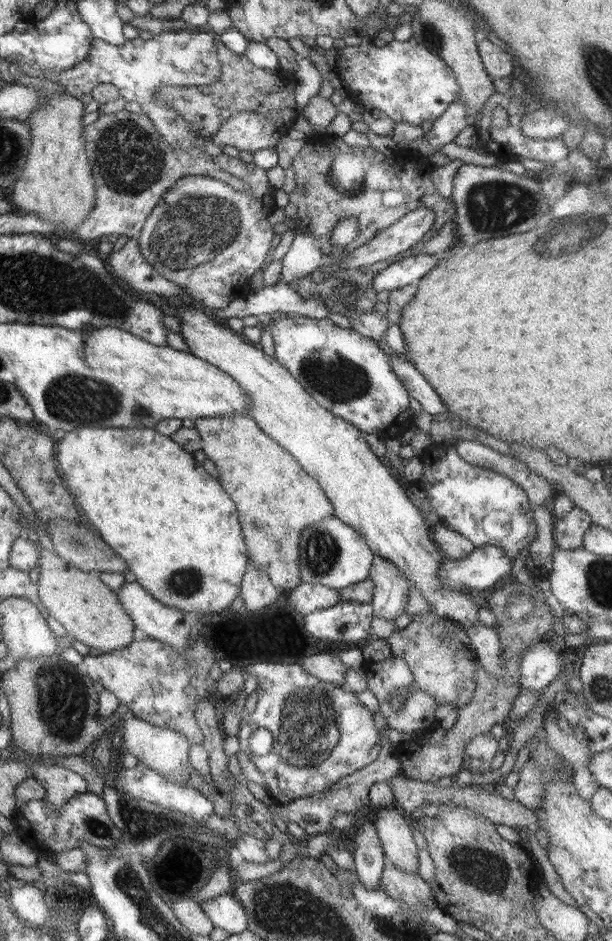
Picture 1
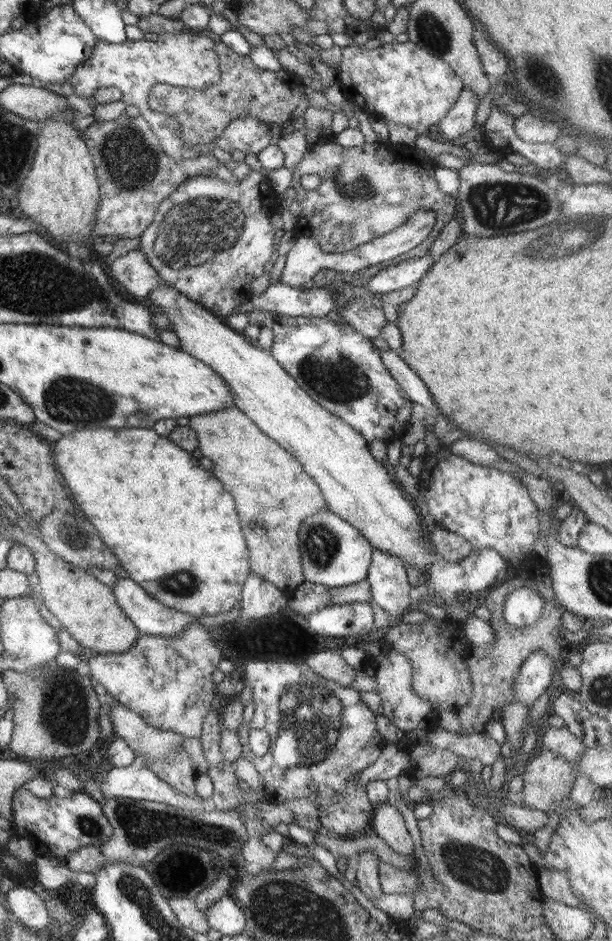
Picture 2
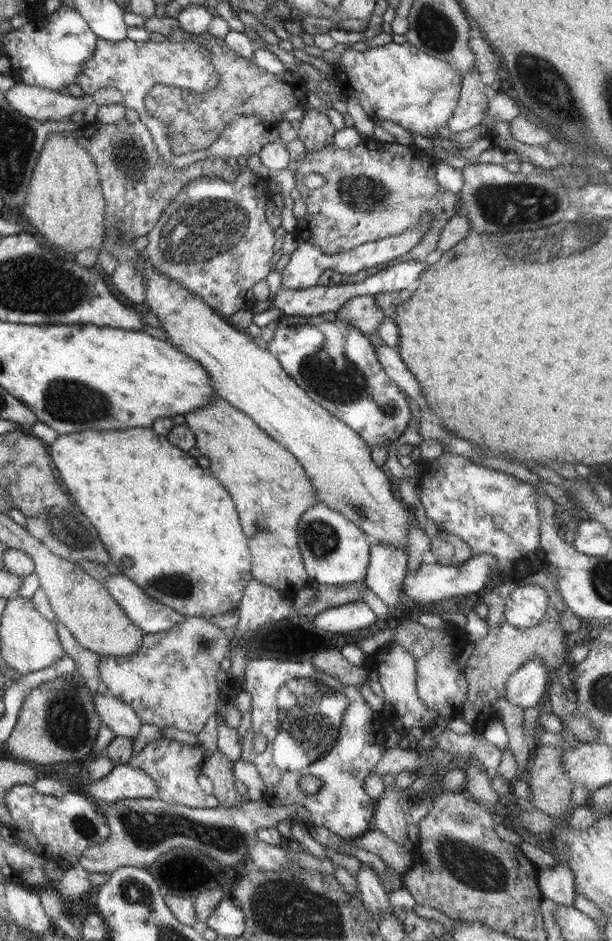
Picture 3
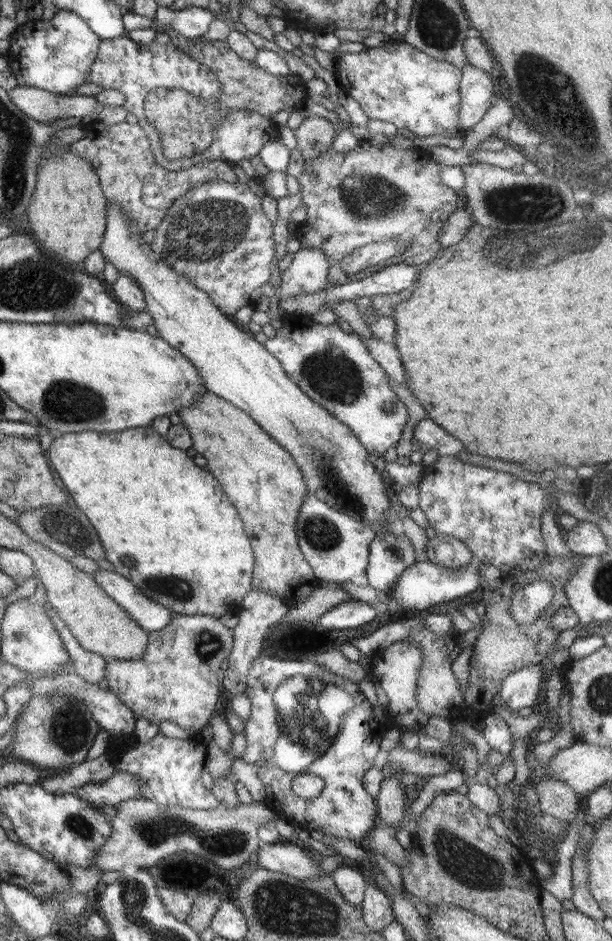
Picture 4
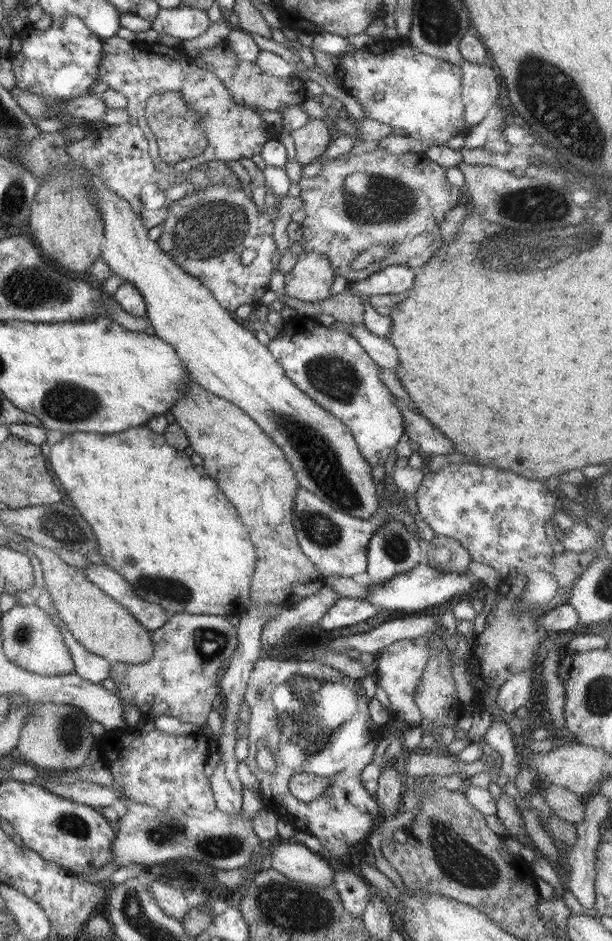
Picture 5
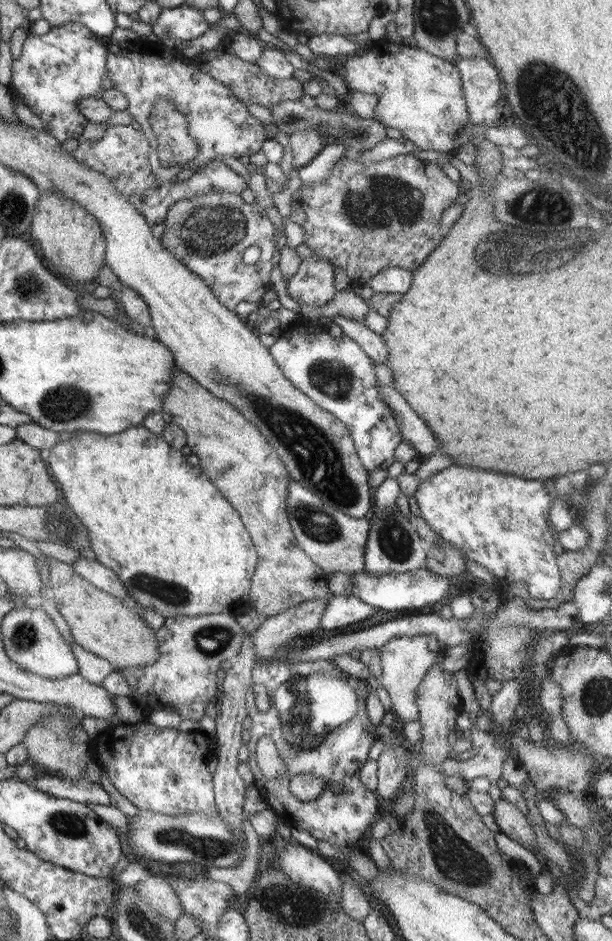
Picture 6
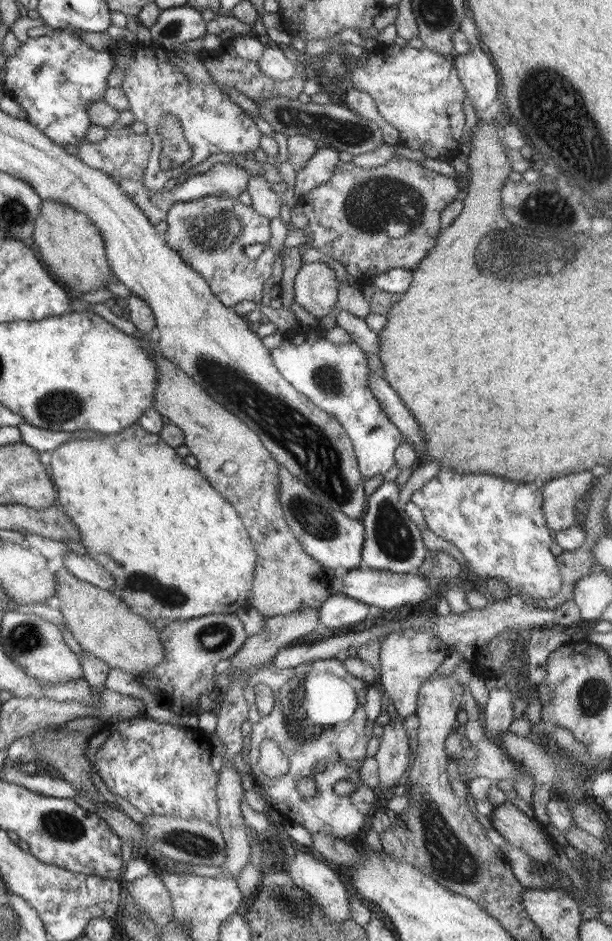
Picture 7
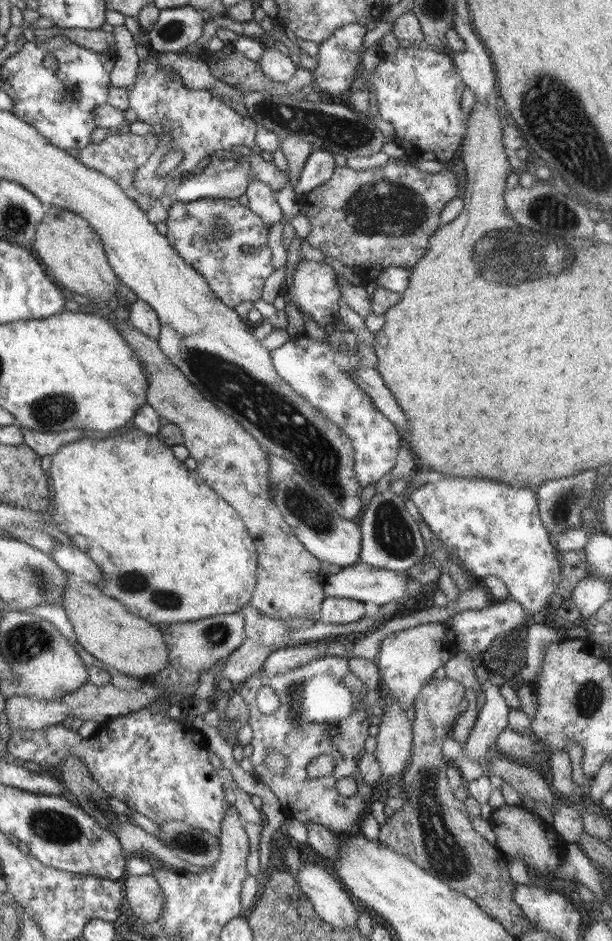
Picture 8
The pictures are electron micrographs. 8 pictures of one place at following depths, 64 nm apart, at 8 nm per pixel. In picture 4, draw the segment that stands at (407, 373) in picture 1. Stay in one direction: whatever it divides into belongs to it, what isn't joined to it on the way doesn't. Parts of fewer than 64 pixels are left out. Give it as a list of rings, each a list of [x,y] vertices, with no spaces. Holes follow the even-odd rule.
[[[365,338],[366,347],[368,347],[368,353],[376,360],[376,363],[392,377],[395,381],[408,389],[408,383],[406,383],[406,377],[404,375],[404,365],[400,359],[400,354],[396,349],[395,344],[392,342],[384,342],[376,338]]]

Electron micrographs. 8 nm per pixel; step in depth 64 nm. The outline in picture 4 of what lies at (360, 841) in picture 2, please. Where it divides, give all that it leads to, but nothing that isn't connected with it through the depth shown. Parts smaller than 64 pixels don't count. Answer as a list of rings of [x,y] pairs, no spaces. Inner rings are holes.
[[[376,826],[366,835],[362,845],[370,852],[372,849],[377,850],[378,854],[384,855],[394,866],[400,866],[406,860],[406,850],[400,846],[395,834],[394,828],[390,826]]]

